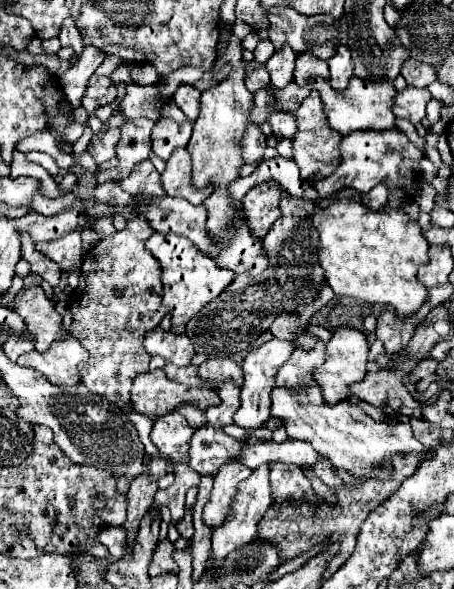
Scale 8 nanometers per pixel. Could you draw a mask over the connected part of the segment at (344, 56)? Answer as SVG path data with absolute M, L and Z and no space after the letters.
M338 45L334 57L328 59L330 65L330 85L338 91L346 89L350 77L352 77L352 57L350 57L350 49L346 45Z

